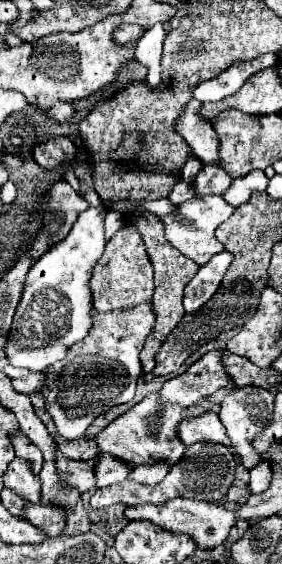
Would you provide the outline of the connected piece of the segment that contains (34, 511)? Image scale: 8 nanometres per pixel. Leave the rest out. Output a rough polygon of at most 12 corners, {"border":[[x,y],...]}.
{"border":[[27,505],[23,513],[47,537],[57,537],[67,525],[65,509]]}

